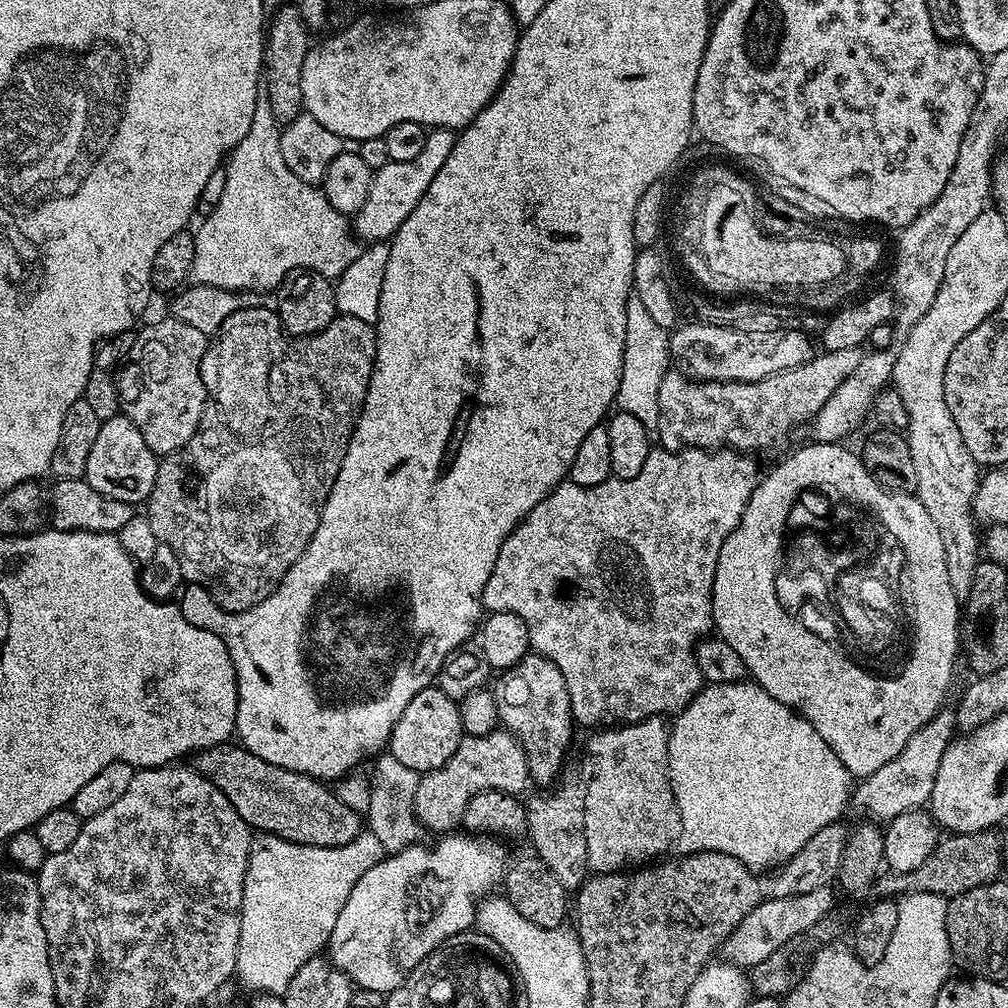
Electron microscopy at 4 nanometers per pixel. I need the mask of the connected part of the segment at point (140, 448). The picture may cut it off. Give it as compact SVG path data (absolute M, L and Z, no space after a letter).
M123 414L101 423L98 439L90 449L90 458L86 461L83 479L87 480L98 494L106 494L110 498L118 498L118 502L126 502L133 506L143 505L154 490L154 478L158 457L146 446L146 438L138 434L138 426L130 422Z

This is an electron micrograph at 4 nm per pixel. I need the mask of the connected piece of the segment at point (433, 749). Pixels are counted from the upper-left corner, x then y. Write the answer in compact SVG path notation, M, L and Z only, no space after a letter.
M433 686L424 688L418 694L414 694L414 698L410 698L410 706L402 710L402 718L398 718L398 722L392 728L387 751L394 758L398 758L398 762L410 766L410 770L423 774L430 770L438 770L438 766L450 762L450 756L454 754L454 750L458 750L464 737L459 703L442 694L439 686Z

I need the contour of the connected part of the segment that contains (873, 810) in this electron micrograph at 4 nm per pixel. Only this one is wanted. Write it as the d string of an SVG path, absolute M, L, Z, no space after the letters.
M955 711L937 712L926 726L913 734L906 746L902 746L902 754L898 754L898 758L886 762L882 770L874 770L874 774L863 777L853 787L850 793L851 811L872 822L887 822L898 818L898 814L923 809L932 799L938 765L942 763L942 754L946 754L946 746L952 742L957 728Z

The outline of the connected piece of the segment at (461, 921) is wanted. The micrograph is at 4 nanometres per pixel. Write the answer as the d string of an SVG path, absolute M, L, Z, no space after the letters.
M457 830L441 835L437 840L440 841L429 848L423 848L423 843L417 842L409 848L385 855L378 866L370 866L370 870L358 878L358 886L350 890L350 898L346 898L346 906L342 906L338 922L334 922L334 930L326 945L326 956L335 968L352 979L357 989L385 994L393 992L431 952L467 933L475 925L478 901L501 887L510 859L497 837L465 834Z

